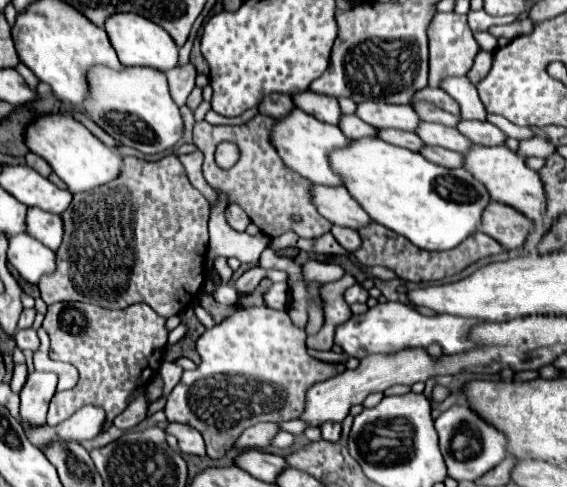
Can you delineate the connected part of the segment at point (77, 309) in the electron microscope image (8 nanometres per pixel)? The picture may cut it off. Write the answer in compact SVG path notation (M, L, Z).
M58 302L48 306L42 326L50 336L50 358L70 362L80 374L74 388L54 394L48 410L48 424L58 426L82 406L92 404L106 410L102 432L106 432L112 426L112 420L128 408L130 394L150 382L150 366L142 370L138 378L130 376L130 366L148 364L152 356L158 356L160 368L168 338L166 318L152 312L148 304L132 304L124 310L108 310L84 302Z

